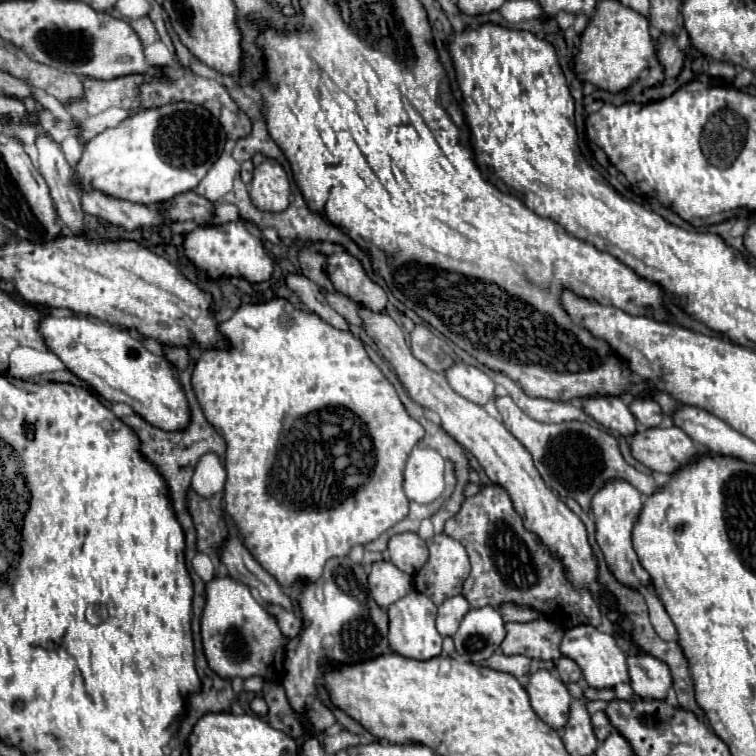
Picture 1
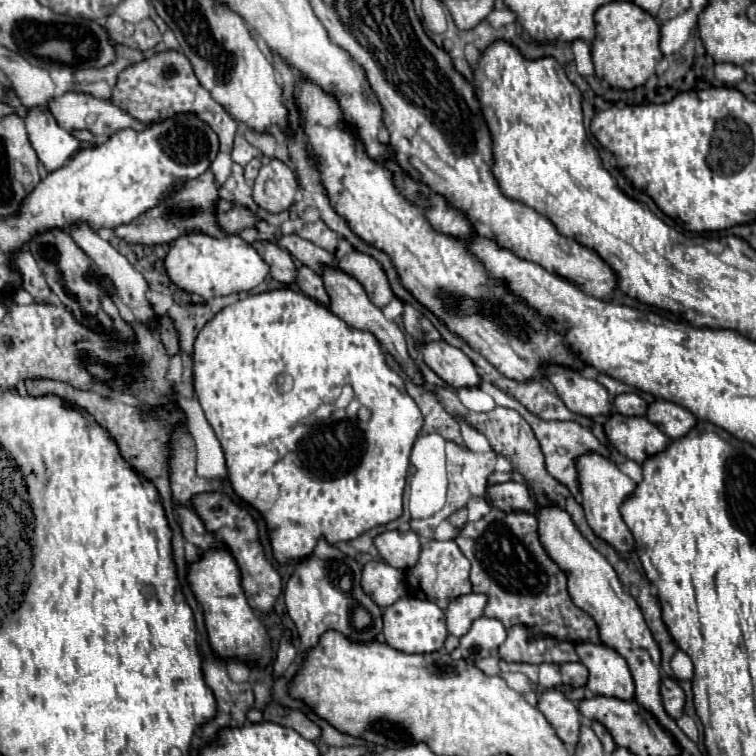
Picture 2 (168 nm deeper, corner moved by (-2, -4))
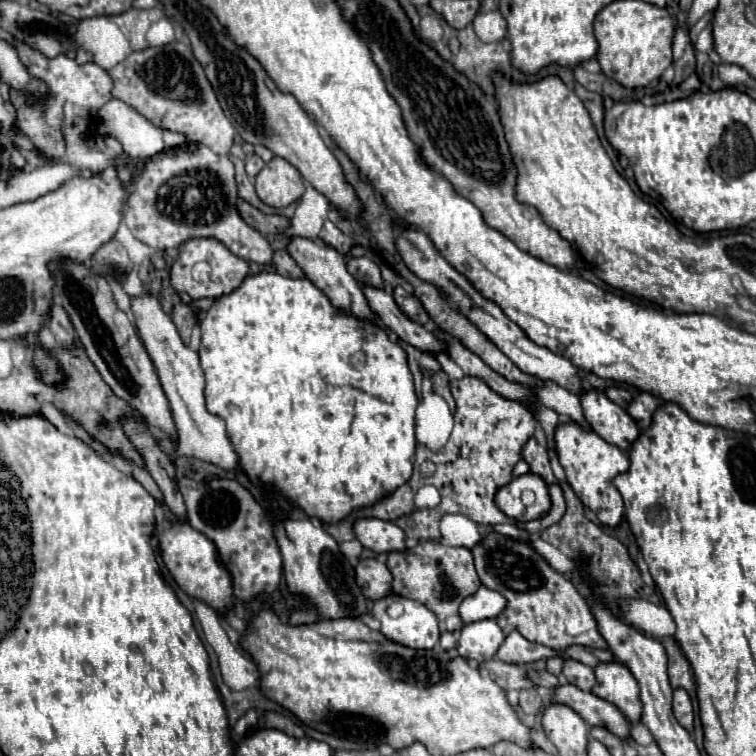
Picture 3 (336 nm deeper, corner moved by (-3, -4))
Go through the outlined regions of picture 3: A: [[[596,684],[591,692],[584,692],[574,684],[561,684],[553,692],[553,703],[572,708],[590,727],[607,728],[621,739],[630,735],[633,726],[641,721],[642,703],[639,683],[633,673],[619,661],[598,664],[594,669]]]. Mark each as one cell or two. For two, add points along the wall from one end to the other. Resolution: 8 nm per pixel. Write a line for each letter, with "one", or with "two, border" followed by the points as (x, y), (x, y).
A: two, border (592, 690), (599, 697), (612, 703), (631, 727)

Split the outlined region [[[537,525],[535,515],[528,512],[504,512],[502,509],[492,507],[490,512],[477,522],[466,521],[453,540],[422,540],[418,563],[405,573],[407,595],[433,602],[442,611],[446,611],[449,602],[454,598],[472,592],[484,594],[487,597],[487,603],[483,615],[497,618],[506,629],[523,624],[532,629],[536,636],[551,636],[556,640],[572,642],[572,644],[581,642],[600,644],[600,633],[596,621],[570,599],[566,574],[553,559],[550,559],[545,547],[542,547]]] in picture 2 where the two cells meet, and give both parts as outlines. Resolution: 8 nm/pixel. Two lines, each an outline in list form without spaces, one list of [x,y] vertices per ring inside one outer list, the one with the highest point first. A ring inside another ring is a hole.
[[[492,507],[483,518],[477,522],[466,521],[466,524],[459,529],[459,534],[454,540],[471,564],[469,577],[472,590],[476,594],[484,594],[487,597],[483,615],[497,618],[506,629],[523,624],[532,629],[536,636],[551,636],[556,640],[572,642],[572,644],[581,642],[600,644],[600,633],[596,621],[570,599],[566,574],[553,559],[550,559],[545,547],[542,547],[537,525],[535,515],[528,512],[504,512],[502,509]]]
[[[422,540],[422,550],[418,563],[405,573],[407,579],[407,595],[412,598],[428,600],[436,604],[442,611],[446,611],[449,602],[454,598],[473,592],[470,582],[471,564],[462,554],[458,543],[453,540]]]

